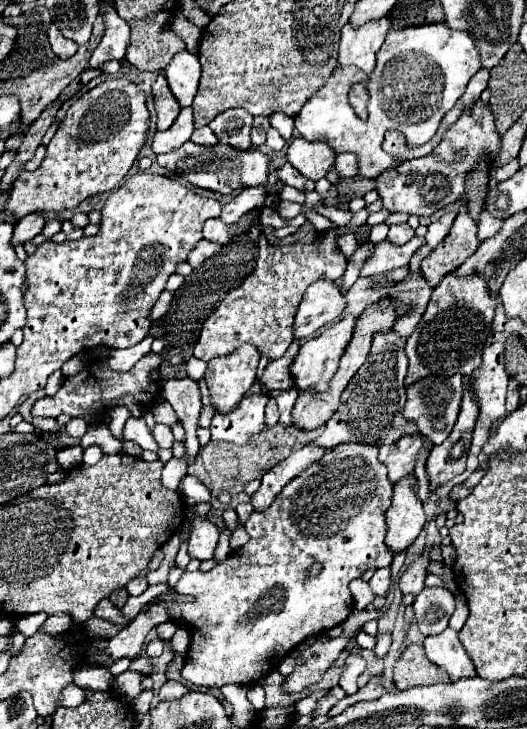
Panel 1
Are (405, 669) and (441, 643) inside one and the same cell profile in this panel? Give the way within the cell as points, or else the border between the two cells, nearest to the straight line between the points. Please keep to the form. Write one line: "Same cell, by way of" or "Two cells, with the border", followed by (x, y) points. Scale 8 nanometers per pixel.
Two cells, with the border (423, 643), (428, 660), (431, 660), (441, 669), (444, 668), (448, 672), (451, 681)

